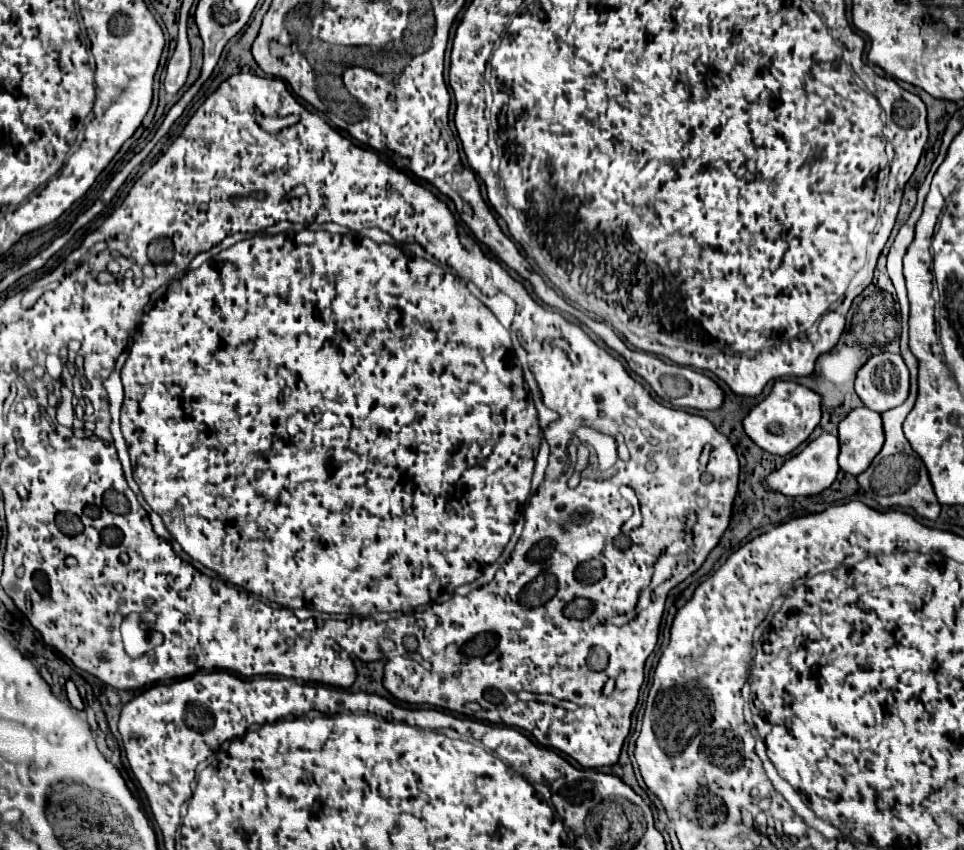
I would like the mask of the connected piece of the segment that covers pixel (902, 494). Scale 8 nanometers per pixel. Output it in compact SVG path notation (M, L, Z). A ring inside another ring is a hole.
M916 380L912 384L910 396L904 404L896 406L894 410L888 410L882 414L884 420L884 434L886 434L886 442L884 448L880 450L880 454L872 460L870 468L858 476L860 486L866 490L866 494L878 494L880 500L886 500L892 508L902 508L902 510L910 510L916 512L924 518L936 520L940 514L940 502L936 500L928 470L924 468L924 462L920 460L920 456L912 450L910 442L906 440L904 432L902 432L902 422L906 420L908 412L912 410L916 400Z

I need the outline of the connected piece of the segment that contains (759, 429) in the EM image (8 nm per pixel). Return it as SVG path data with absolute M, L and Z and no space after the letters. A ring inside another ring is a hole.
M778 380L770 396L748 412L748 416L744 418L744 430L762 450L784 456L794 448L798 448L804 440L808 440L808 436L820 424L822 418L820 404L822 404L822 396L816 394L814 390L792 380Z

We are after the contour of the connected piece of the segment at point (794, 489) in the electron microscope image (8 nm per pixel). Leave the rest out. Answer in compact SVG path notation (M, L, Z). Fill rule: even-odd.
M822 434L820 438L808 442L808 446L792 456L790 460L784 462L784 466L776 472L772 472L766 480L766 488L770 490L778 490L786 496L812 496L812 494L820 494L822 490L826 490L834 480L836 474L840 470L838 466L838 454L840 454L840 446L838 446L838 438L832 434Z

